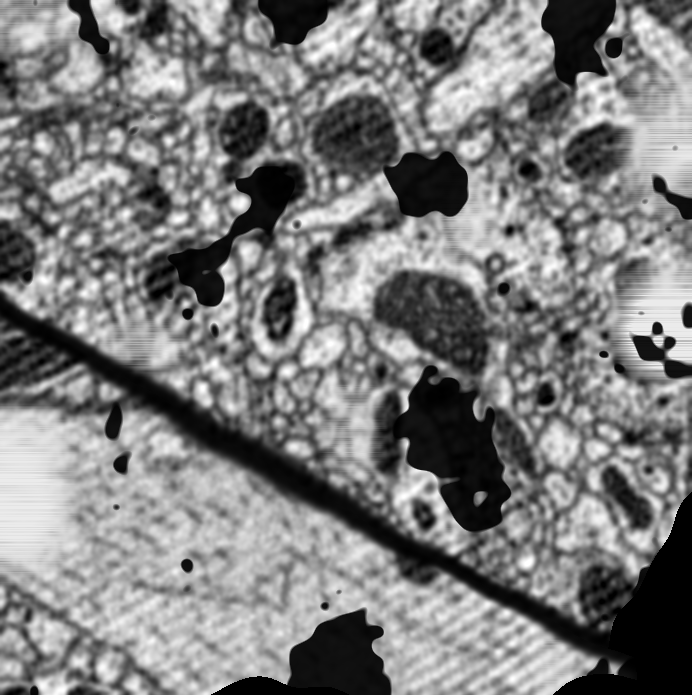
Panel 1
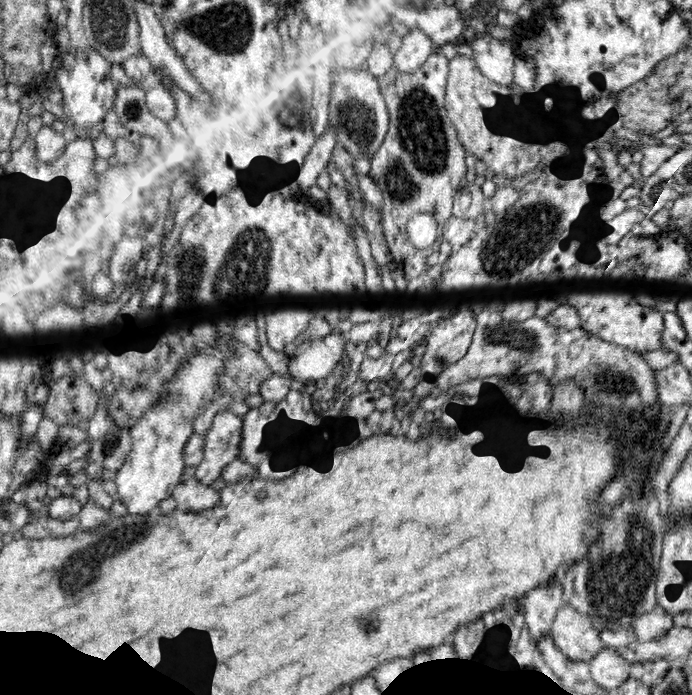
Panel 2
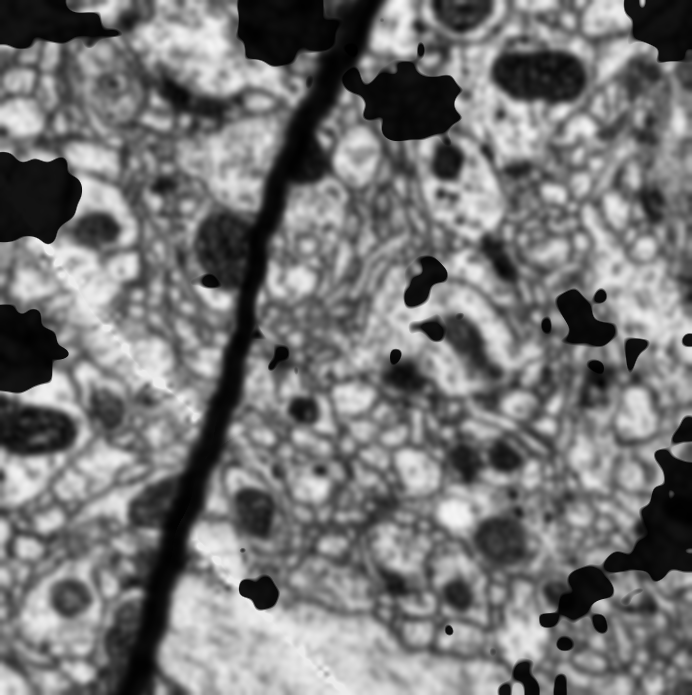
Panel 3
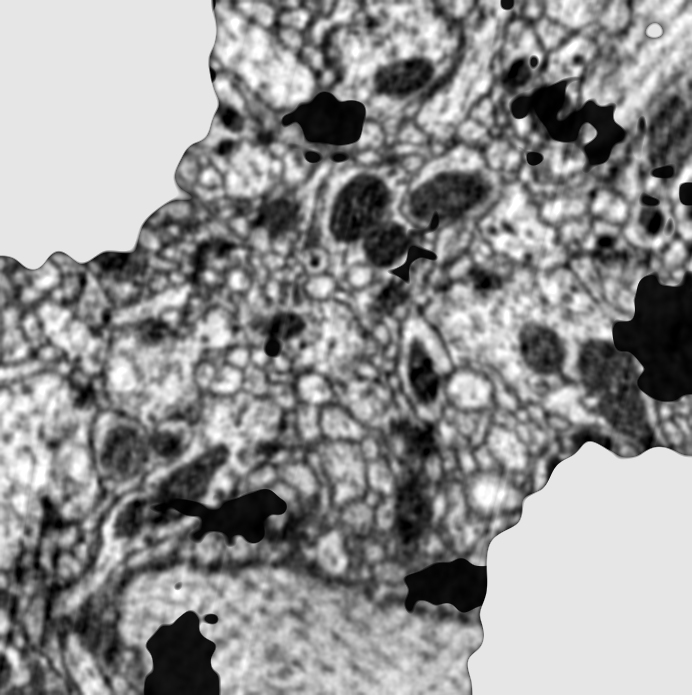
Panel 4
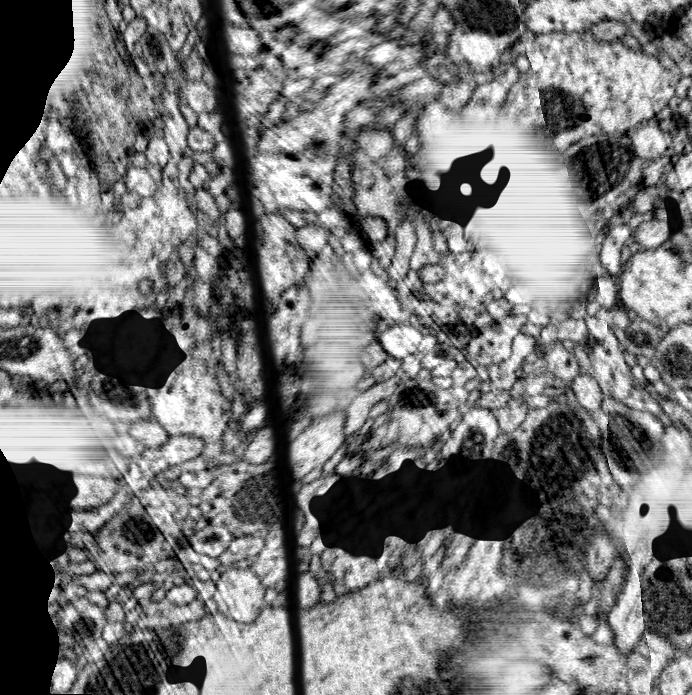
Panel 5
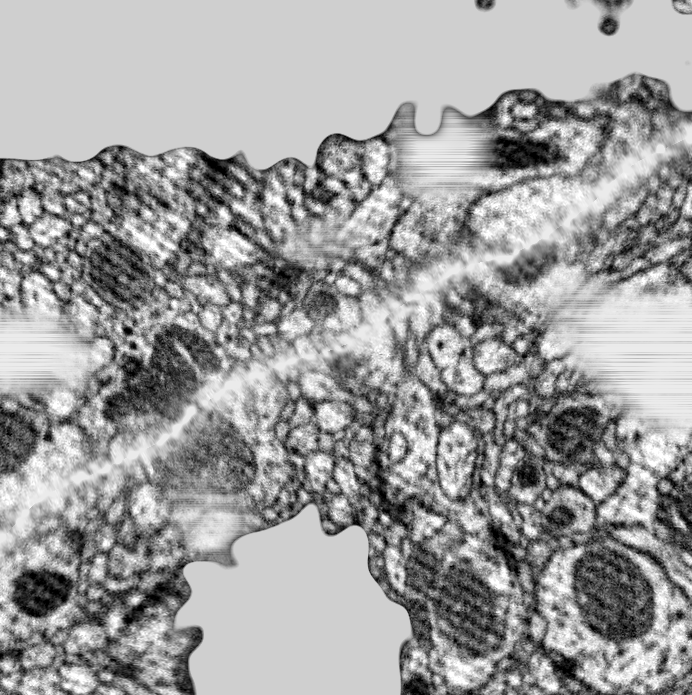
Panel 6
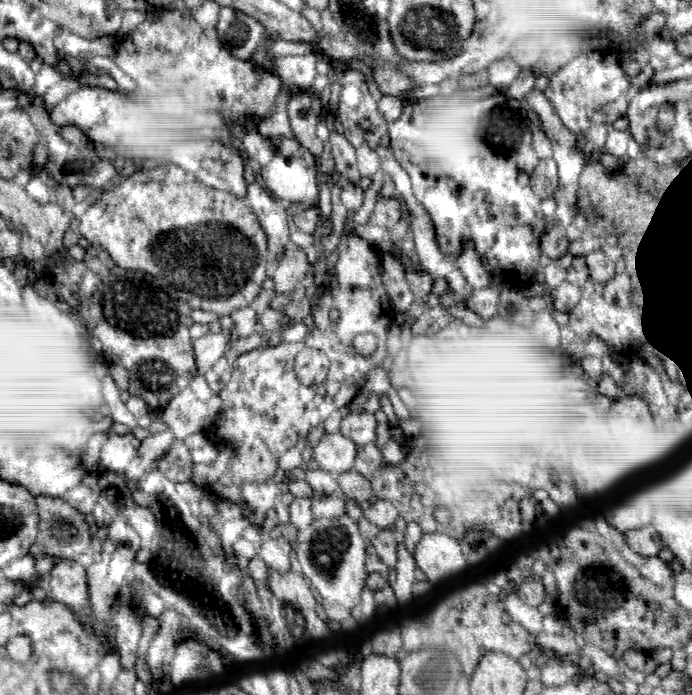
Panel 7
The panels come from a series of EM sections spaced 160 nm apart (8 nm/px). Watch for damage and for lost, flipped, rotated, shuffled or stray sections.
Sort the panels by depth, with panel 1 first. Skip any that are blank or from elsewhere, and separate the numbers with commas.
1, 4, 2, 3, 5, 7, 6

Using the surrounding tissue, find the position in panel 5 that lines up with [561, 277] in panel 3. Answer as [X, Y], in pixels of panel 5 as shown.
[214, 210]

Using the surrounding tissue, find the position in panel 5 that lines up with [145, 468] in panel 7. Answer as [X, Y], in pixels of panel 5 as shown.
[588, 346]

